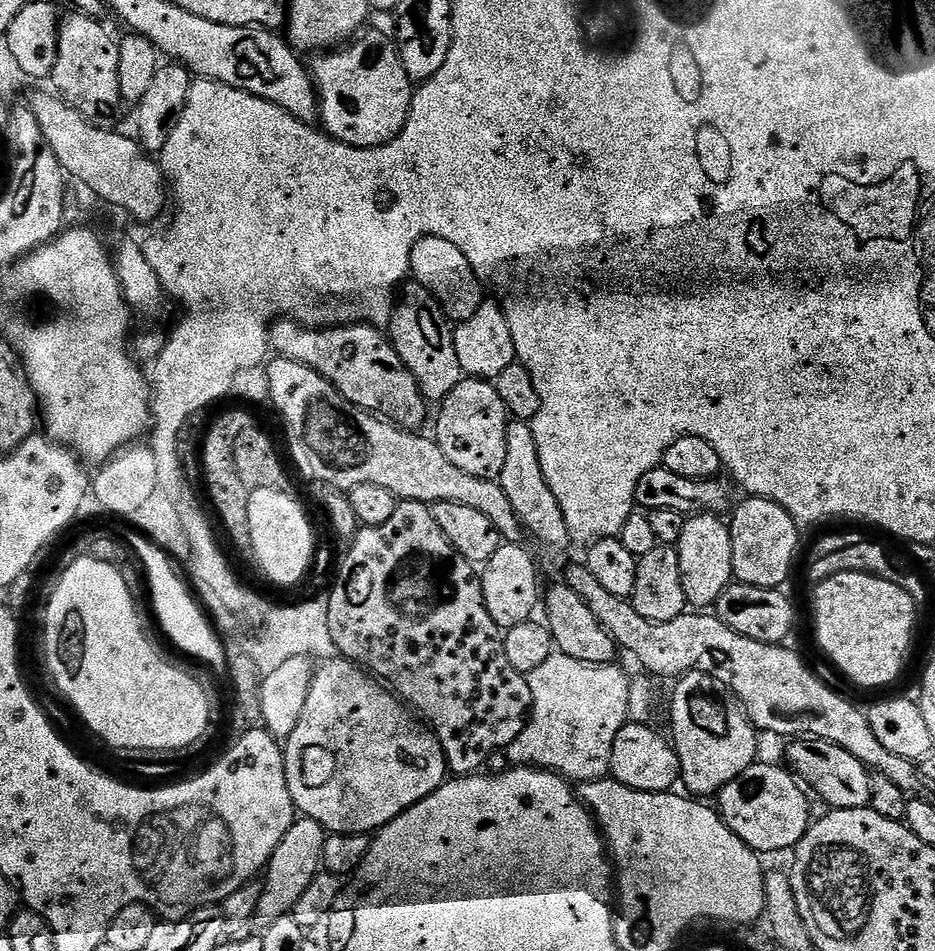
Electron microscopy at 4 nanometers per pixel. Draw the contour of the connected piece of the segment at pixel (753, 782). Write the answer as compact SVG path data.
M757 762L718 793L718 801L720 800L718 811L720 817L726 822L726 826L730 826L733 834L742 838L742 842L746 842L746 846L750 846L753 852L757 854L784 852L787 848L788 851L795 849L813 823L814 815L812 816L812 808L808 805L807 795L809 796L809 793L802 787L801 781L787 767Z

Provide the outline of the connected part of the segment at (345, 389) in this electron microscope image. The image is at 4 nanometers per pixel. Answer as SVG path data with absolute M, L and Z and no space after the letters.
M281 318L270 329L270 348L277 357L310 366L331 382L350 403L405 430L420 430L429 405L414 374L398 358L391 339L371 324L345 324L338 328L305 328Z

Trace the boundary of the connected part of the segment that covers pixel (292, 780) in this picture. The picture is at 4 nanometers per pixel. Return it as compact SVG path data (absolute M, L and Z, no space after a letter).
M343 658L335 659L328 660L321 668L319 665L315 669L312 685L310 686L310 694L306 698L306 707L303 708L302 714L298 718L298 726L294 726L294 734L290 734L287 740L283 741L282 747L284 750L284 761L286 762L286 784L290 786L290 794L292 795L292 801L297 813L301 817L321 824L325 833L372 834L384 828L394 818L401 816L410 806L422 802L422 798L434 794L434 790L438 790L444 785L444 781L448 776L445 752L442 750L442 746L431 727L417 719L383 683L377 682L365 669L353 664L352 661Z

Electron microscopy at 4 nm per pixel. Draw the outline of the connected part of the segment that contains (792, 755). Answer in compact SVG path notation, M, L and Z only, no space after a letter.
M796 738L788 744L786 760L791 771L813 793L816 791L829 804L827 806L829 809L869 807L870 782L872 781L869 769L865 768L862 762L858 762L854 754L842 750L837 744L815 738Z

